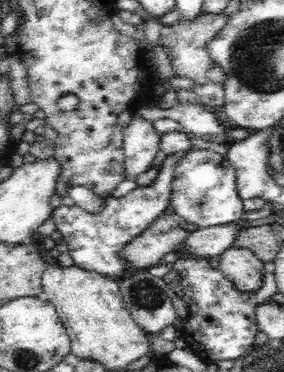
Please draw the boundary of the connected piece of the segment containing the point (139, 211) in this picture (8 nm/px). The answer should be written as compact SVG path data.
M180 152L167 156L158 171L155 181L151 185L136 188L122 197L98 196L101 201L101 210L87 212L77 205L60 205L54 209L54 220L57 231L63 236L68 245L68 251L74 264L81 269L94 271L108 278L117 279L127 276L133 269L125 258L121 258L123 247L129 244L136 236L146 231L151 223L170 206L166 196L171 194L173 172L177 163L187 152Z

